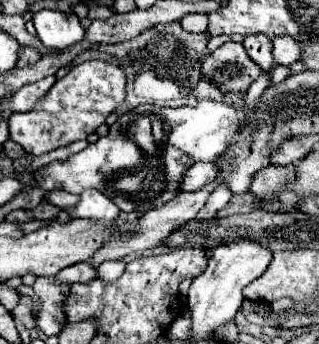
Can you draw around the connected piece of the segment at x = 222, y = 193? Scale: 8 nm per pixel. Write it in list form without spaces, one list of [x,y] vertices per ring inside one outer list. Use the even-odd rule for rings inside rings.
[[[219,184],[213,192],[211,192],[211,196],[209,196],[209,200],[207,200],[207,204],[199,210],[199,214],[197,214],[197,218],[207,218],[207,216],[215,216],[229,200],[231,200],[231,196],[233,196],[233,192],[225,186],[225,184]]]

